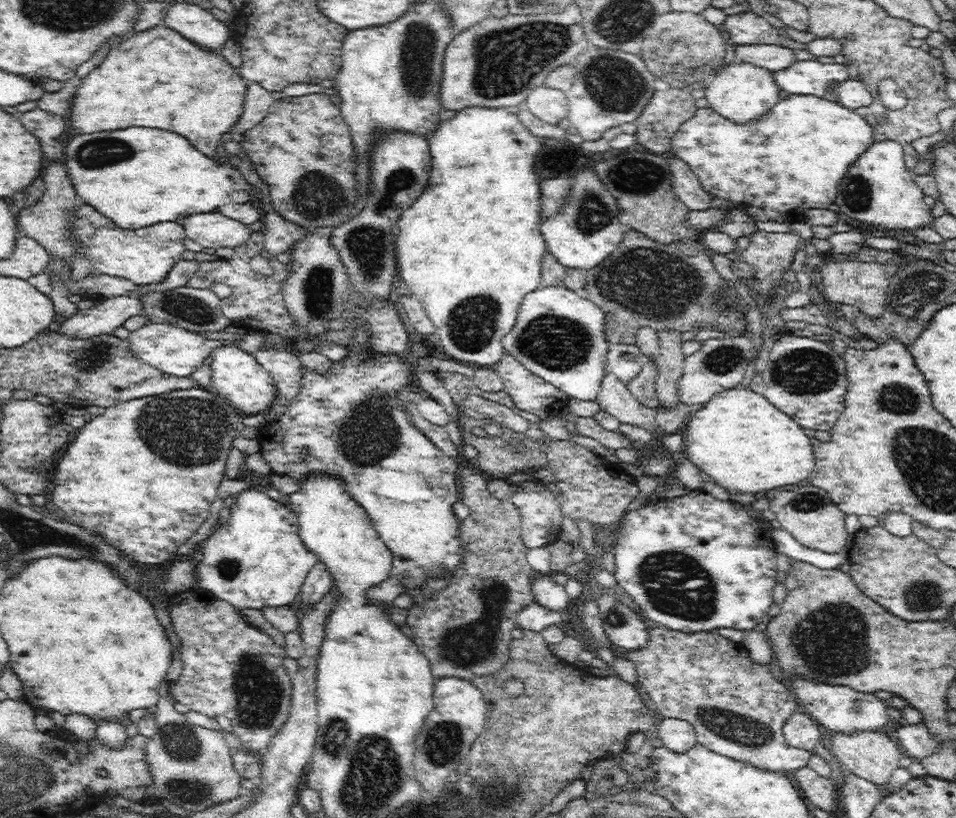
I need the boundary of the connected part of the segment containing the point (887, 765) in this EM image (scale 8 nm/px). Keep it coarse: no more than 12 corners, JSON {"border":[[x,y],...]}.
{"border":[[878,731],[826,732],[847,772],[885,785],[904,755]]}

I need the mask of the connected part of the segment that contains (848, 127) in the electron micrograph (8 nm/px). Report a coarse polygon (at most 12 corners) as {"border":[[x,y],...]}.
{"border":[[790,94],[736,124],[700,108],[672,140],[753,222],[835,202],[872,125]]}

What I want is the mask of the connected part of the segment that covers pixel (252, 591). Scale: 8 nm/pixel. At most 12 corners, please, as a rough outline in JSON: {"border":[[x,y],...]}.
{"border":[[234,496],[201,544],[199,590],[234,608],[295,605],[319,561],[296,513]]}

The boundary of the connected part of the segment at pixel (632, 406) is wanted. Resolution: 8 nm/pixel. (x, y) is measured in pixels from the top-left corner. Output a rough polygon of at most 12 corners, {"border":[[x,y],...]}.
{"border":[[614,373],[595,402],[621,423],[661,436],[657,411],[640,404]]}

